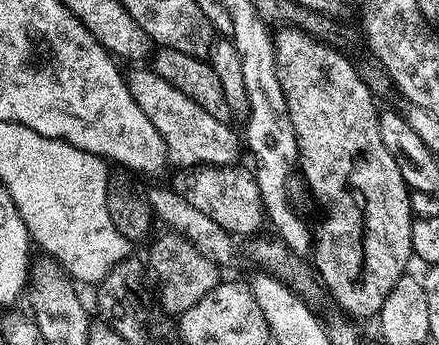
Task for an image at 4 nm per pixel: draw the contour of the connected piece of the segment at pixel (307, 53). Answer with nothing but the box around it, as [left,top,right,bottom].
[275,27,415,321]

